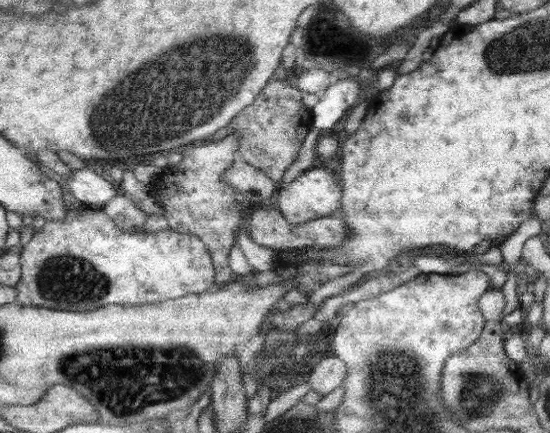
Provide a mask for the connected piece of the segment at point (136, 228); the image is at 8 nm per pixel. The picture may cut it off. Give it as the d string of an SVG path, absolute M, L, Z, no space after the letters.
M121 191L106 203L103 211L115 226L118 226L124 232L140 233L144 231L143 225L147 218L145 212Z

